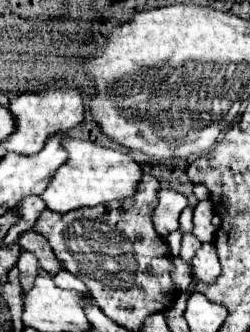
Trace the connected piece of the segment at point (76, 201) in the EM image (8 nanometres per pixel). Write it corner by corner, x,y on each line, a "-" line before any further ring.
71,140
63,142
69,158
67,162
55,172
47,190
41,194
43,202
49,210
65,214
79,208
91,208
101,202
111,202
117,198
127,198
135,194
137,182
141,180
143,172
137,162
127,152
119,152
113,148
99,146
93,140

